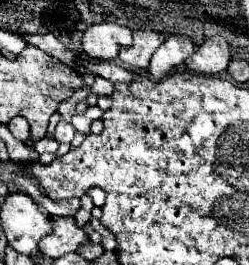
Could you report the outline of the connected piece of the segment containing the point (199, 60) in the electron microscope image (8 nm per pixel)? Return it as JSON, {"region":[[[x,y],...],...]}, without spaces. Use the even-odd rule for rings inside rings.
{"region":[[[215,35],[197,47],[195,55],[187,59],[185,67],[199,75],[215,75],[227,69],[231,61],[231,47],[225,37]]]}

